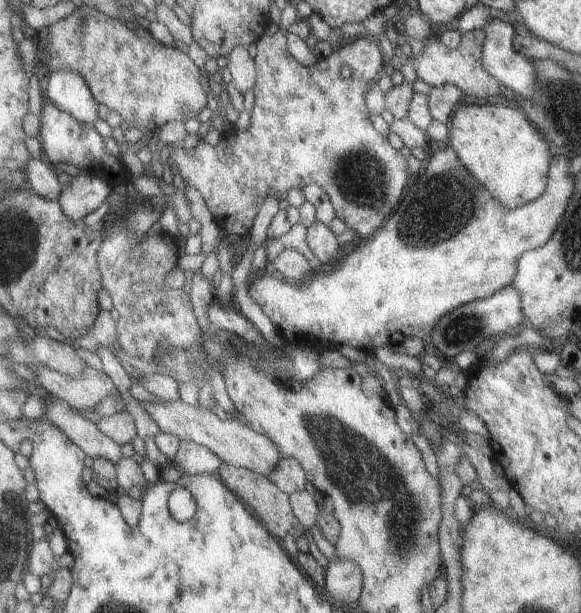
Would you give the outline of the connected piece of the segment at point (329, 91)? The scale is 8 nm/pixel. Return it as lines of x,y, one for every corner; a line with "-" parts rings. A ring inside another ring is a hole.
283,31
272,34
263,32
255,44
257,81
252,87
255,99
249,127
220,138
215,146
201,141
191,151
184,151
181,143
171,145
171,160
187,185
201,193
213,217
235,215
234,245
242,254
249,246
251,223
262,201
266,197
280,201
285,199
288,189
301,189
305,184
318,185
327,194
334,207
334,217
357,233
359,239
369,237
383,225
384,219
397,205
401,189
409,177
406,157
391,147
387,138
371,126
364,106
367,90
381,73
388,70
378,44
366,38
351,38
344,41
341,47
335,46
328,56
317,59
311,67
299,65
289,55
-
341,67
349,67
349,77
339,76

